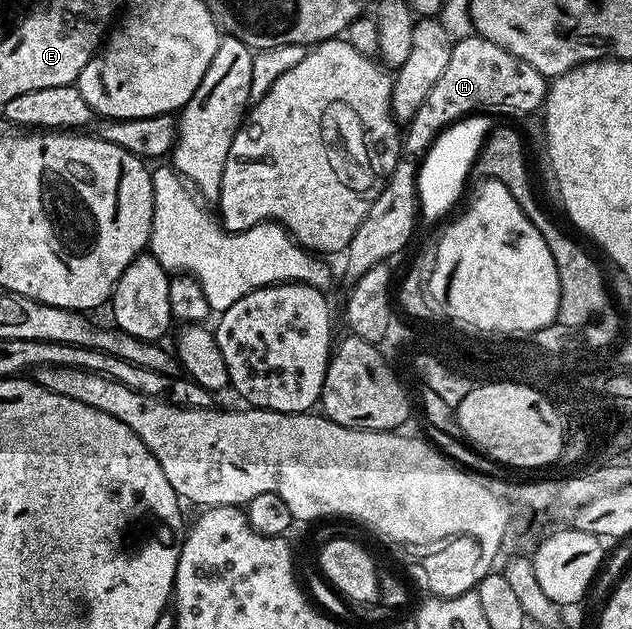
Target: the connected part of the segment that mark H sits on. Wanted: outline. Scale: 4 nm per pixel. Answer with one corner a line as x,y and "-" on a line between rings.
478,34
464,40
456,39
453,54
449,54
449,63
445,65
441,78
437,78
433,90
429,90
421,108
413,114
402,133
401,152
411,152
411,156
419,160
444,128
472,113
512,112
515,116
538,113
547,98
548,87
548,77
533,70
529,62
502,48
496,40

